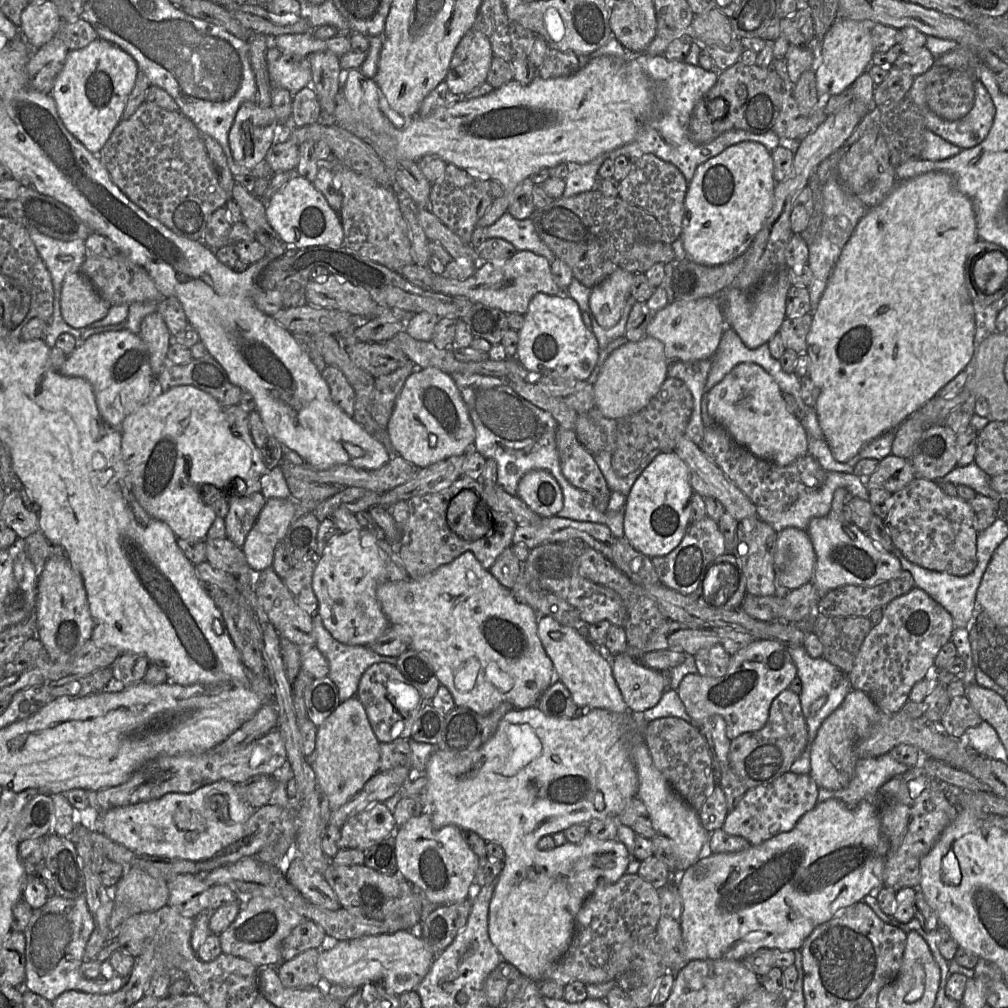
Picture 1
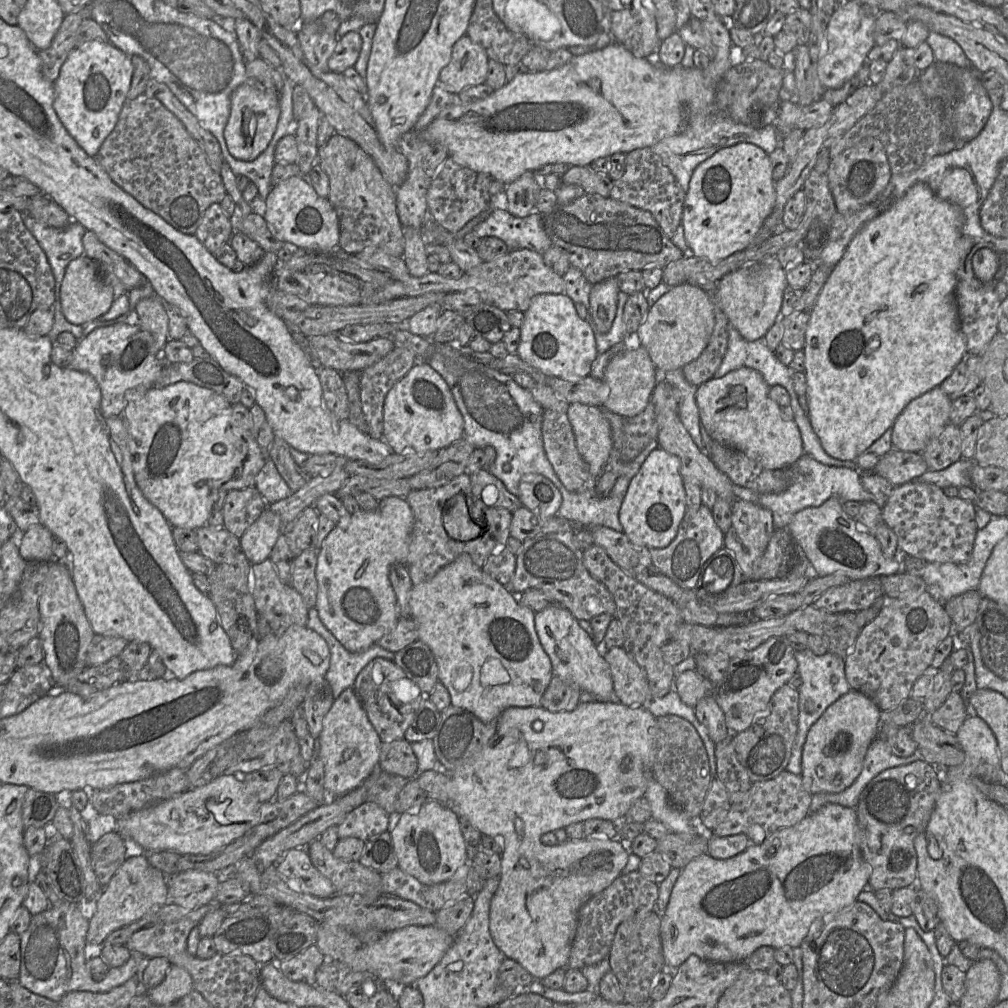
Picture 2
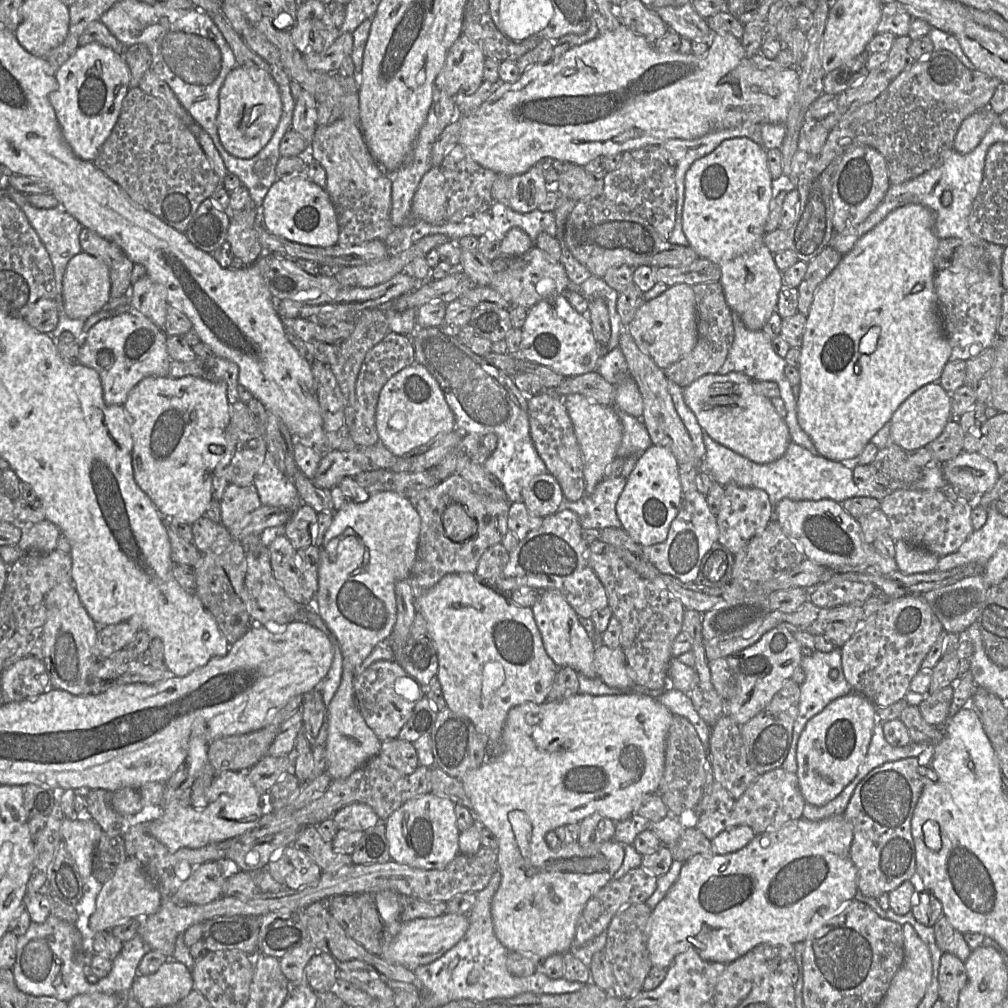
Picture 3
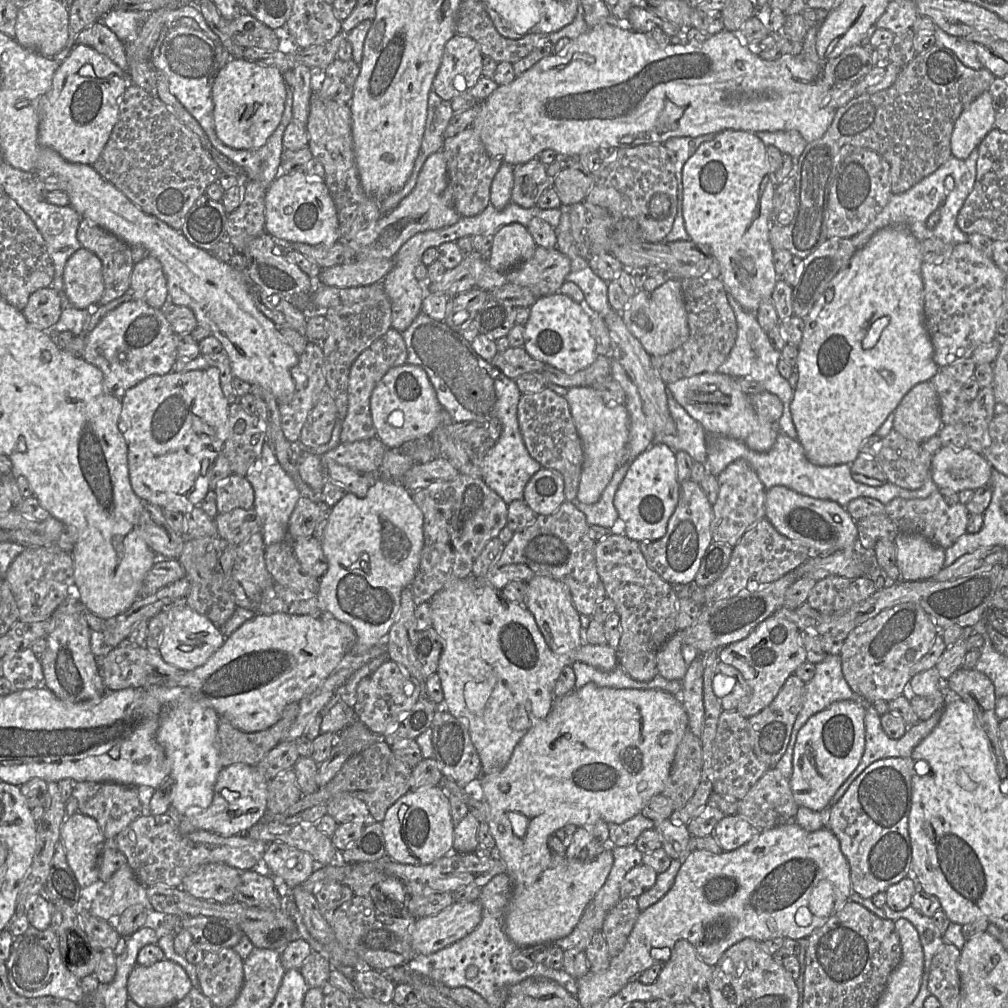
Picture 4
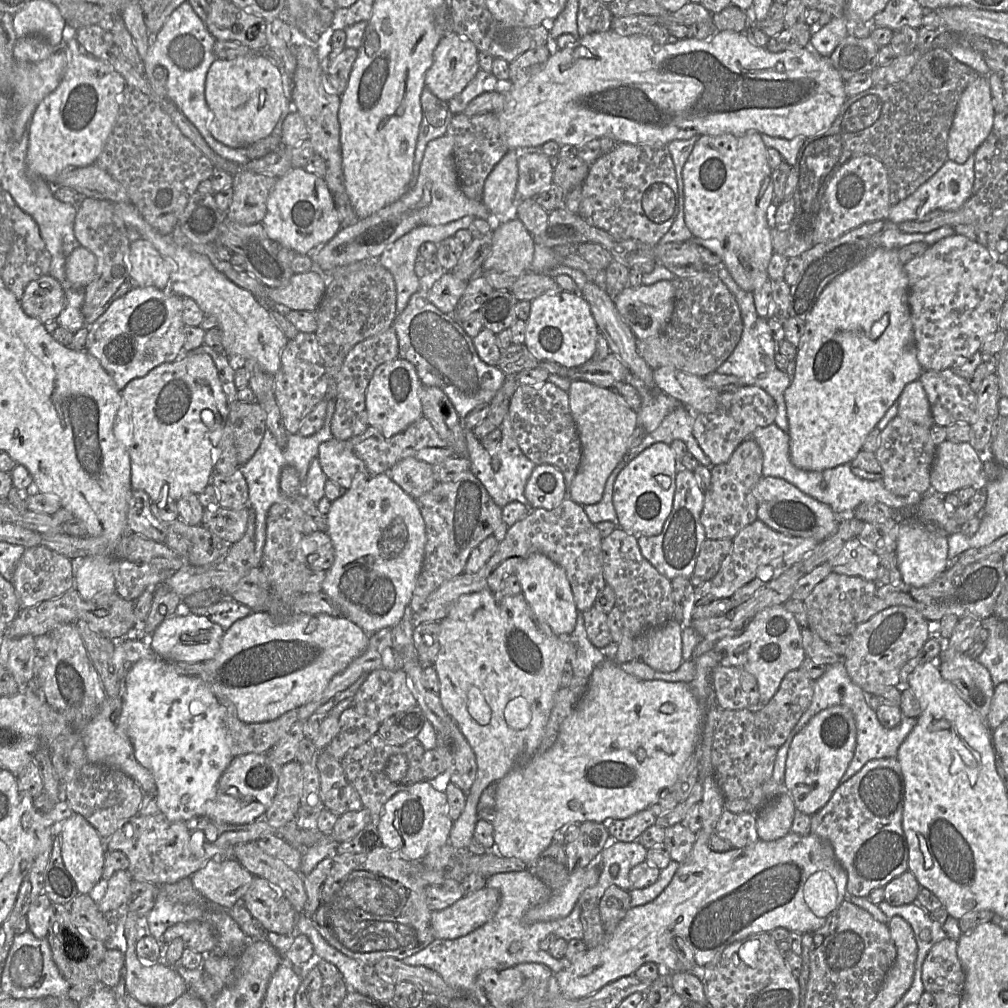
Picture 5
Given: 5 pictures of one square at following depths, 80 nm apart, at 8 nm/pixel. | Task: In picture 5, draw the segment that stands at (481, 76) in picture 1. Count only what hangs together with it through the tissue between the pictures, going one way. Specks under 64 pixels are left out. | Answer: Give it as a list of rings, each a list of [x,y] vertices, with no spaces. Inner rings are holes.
[[[447,32],[433,52],[433,64],[425,76],[425,87],[448,102],[460,94],[479,71],[478,50],[474,43],[454,32]]]

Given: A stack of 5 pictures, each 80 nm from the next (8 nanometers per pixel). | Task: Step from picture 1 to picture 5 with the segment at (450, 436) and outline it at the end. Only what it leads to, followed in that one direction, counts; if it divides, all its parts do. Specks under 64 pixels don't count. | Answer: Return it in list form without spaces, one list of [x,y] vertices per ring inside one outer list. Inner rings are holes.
[[[397,358],[376,368],[366,391],[366,410],[369,426],[375,427],[384,438],[404,431],[423,416],[419,391],[423,386],[414,365]]]

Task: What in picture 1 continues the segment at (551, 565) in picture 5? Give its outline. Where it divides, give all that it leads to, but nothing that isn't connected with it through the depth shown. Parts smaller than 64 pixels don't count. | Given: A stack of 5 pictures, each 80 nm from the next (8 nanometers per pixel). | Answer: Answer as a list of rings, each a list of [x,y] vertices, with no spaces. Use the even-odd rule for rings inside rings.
[[[549,615],[538,618],[537,631],[543,648],[553,663],[556,679],[565,685],[580,709],[602,708],[618,714],[633,713],[623,700],[613,677],[611,661],[607,656],[609,652],[605,646],[588,643],[577,629],[561,625]]]

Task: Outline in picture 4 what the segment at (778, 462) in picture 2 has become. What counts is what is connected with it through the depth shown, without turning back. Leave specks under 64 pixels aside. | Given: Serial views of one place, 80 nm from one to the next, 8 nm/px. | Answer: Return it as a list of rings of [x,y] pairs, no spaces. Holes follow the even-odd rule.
[[[718,372],[703,373],[666,384],[666,387],[687,413],[702,425],[706,433],[740,440],[757,452],[767,452],[774,445],[780,432],[778,424],[760,421],[749,396],[742,392],[733,377]]]

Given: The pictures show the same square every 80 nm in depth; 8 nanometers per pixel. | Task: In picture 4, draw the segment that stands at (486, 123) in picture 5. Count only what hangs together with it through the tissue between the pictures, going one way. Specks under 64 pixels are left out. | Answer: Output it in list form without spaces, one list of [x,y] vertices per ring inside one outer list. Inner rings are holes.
[[[473,126],[453,137],[445,138],[442,152],[447,164],[455,210],[461,217],[472,217],[482,213],[490,204],[491,183],[503,160],[488,154],[479,132]]]

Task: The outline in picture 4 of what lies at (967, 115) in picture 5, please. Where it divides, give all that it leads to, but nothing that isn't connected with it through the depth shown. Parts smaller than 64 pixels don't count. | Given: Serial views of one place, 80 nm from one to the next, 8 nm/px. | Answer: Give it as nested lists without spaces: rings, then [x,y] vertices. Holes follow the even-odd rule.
[[[985,91],[957,119],[951,135],[952,156],[967,159],[994,128],[995,116],[991,94]]]

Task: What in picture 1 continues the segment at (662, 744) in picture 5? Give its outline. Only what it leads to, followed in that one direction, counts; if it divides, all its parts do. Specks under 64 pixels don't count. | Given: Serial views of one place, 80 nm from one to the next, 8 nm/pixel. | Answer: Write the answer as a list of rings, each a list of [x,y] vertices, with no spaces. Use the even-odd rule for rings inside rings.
[[[537,705],[529,707],[529,708],[525,708],[525,709],[517,709],[517,708],[513,708],[512,710],[508,711],[504,717],[500,720],[499,725],[497,727],[497,730],[495,731],[495,733],[490,737],[490,739],[488,741],[486,741],[481,747],[479,747],[477,750],[475,750],[474,752],[467,754],[467,755],[456,755],[447,751],[443,751],[443,750],[439,750],[439,749],[435,749],[434,753],[432,754],[432,756],[430,757],[430,759],[428,760],[427,766],[426,766],[426,770],[425,770],[425,774],[427,776],[428,782],[427,782],[427,786],[426,786],[426,790],[424,793],[424,812],[427,812],[430,814],[431,817],[431,822],[434,828],[436,829],[440,829],[444,826],[447,825],[456,825],[458,826],[461,830],[470,830],[473,831],[475,833],[477,833],[479,836],[481,836],[486,842],[495,842],[498,843],[505,852],[505,857],[503,860],[503,869],[501,874],[498,877],[498,884],[496,886],[496,889],[494,891],[493,897],[491,899],[490,902],[490,907],[489,907],[489,924],[488,924],[488,930],[489,930],[489,937],[491,939],[491,942],[493,943],[493,945],[496,947],[496,949],[499,951],[501,957],[509,962],[510,964],[512,964],[513,966],[515,966],[523,975],[525,975],[526,977],[528,977],[529,979],[536,981],[536,982],[542,982],[544,981],[544,979],[546,978],[546,972],[553,967],[567,952],[568,948],[570,947],[570,944],[572,942],[572,938],[574,935],[574,929],[575,929],[575,919],[576,916],[579,912],[579,910],[581,909],[582,905],[584,904],[584,902],[586,901],[586,899],[599,887],[599,886],[604,886],[606,884],[613,884],[615,882],[617,882],[625,873],[627,873],[627,867],[629,865],[630,862],[630,854],[626,848],[626,846],[618,841],[617,839],[615,840],[602,840],[602,839],[598,839],[595,838],[591,835],[586,834],[586,836],[583,838],[583,840],[581,840],[580,842],[577,843],[571,843],[571,842],[566,842],[565,844],[561,845],[561,846],[556,846],[551,850],[539,850],[538,849],[538,841],[546,835],[553,835],[557,832],[563,832],[564,830],[566,830],[567,828],[569,828],[570,826],[574,825],[574,824],[588,824],[591,820],[593,819],[598,819],[598,820],[604,820],[607,817],[615,817],[617,818],[617,816],[621,813],[621,811],[624,809],[624,807],[626,806],[626,804],[633,798],[636,796],[637,791],[638,791],[638,774],[635,768],[635,765],[631,759],[630,756],[630,742],[631,742],[631,731],[630,731],[630,719],[634,720],[635,717],[637,717],[637,713],[627,713],[627,714],[618,714],[618,713],[614,713],[611,712],[609,710],[606,709],[602,709],[602,708],[595,708],[595,709],[589,709],[589,710],[585,710],[585,713],[582,716],[579,717],[573,717],[573,718],[556,718],[556,717],[551,717],[546,715],[545,713],[543,713]],[[600,791],[603,795],[603,801],[604,801],[604,807],[602,810],[597,810],[594,806],[594,797],[596,792]]]

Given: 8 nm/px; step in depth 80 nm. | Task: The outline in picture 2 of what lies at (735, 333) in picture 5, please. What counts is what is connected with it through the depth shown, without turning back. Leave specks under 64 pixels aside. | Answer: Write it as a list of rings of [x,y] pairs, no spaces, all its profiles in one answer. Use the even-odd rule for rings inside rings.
[[[709,292],[708,294],[714,304],[715,325],[713,332],[700,356],[681,369],[685,379],[697,387],[713,379],[715,372],[722,363],[728,346],[728,318],[716,302],[716,293]]]

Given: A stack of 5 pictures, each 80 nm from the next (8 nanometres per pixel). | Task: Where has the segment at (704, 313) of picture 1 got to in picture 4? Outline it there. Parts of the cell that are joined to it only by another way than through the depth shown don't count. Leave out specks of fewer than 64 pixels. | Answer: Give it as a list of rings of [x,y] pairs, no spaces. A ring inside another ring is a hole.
[[[668,280],[653,291],[638,290],[621,314],[629,331],[650,356],[666,355],[681,346],[689,337],[681,280]]]

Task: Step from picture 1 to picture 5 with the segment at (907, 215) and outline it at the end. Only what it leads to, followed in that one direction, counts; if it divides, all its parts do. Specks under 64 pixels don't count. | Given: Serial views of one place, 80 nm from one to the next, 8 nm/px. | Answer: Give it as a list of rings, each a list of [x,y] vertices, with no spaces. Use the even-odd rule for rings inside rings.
[[[877,248],[860,263],[832,280],[822,291],[814,307],[804,320],[804,334],[797,346],[795,374],[785,391],[785,404],[789,422],[790,460],[799,469],[823,471],[839,465],[850,464],[862,450],[868,434],[877,427],[888,409],[899,399],[905,386],[919,380],[923,369],[917,359],[914,341],[913,324],[908,304],[908,278],[901,263],[898,250]]]

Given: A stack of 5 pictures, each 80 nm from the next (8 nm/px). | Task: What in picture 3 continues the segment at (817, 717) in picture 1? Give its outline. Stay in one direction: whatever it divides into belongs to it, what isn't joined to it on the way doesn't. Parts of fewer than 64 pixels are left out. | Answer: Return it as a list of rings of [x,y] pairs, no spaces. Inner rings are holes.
[[[834,649],[828,653],[815,651],[811,656],[803,656],[800,667],[805,673],[805,681],[800,686],[799,713],[794,723],[790,749],[781,767],[794,774],[797,772],[797,744],[807,722],[822,712],[829,703],[852,692],[844,677],[839,649]]]

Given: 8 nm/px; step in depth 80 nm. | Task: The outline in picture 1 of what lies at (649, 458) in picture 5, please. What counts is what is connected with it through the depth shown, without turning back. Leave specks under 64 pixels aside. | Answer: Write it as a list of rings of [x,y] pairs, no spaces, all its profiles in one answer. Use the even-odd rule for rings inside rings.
[[[675,452],[658,454],[637,478],[626,498],[624,538],[650,558],[669,554],[680,544],[691,524],[693,492],[686,463]]]

